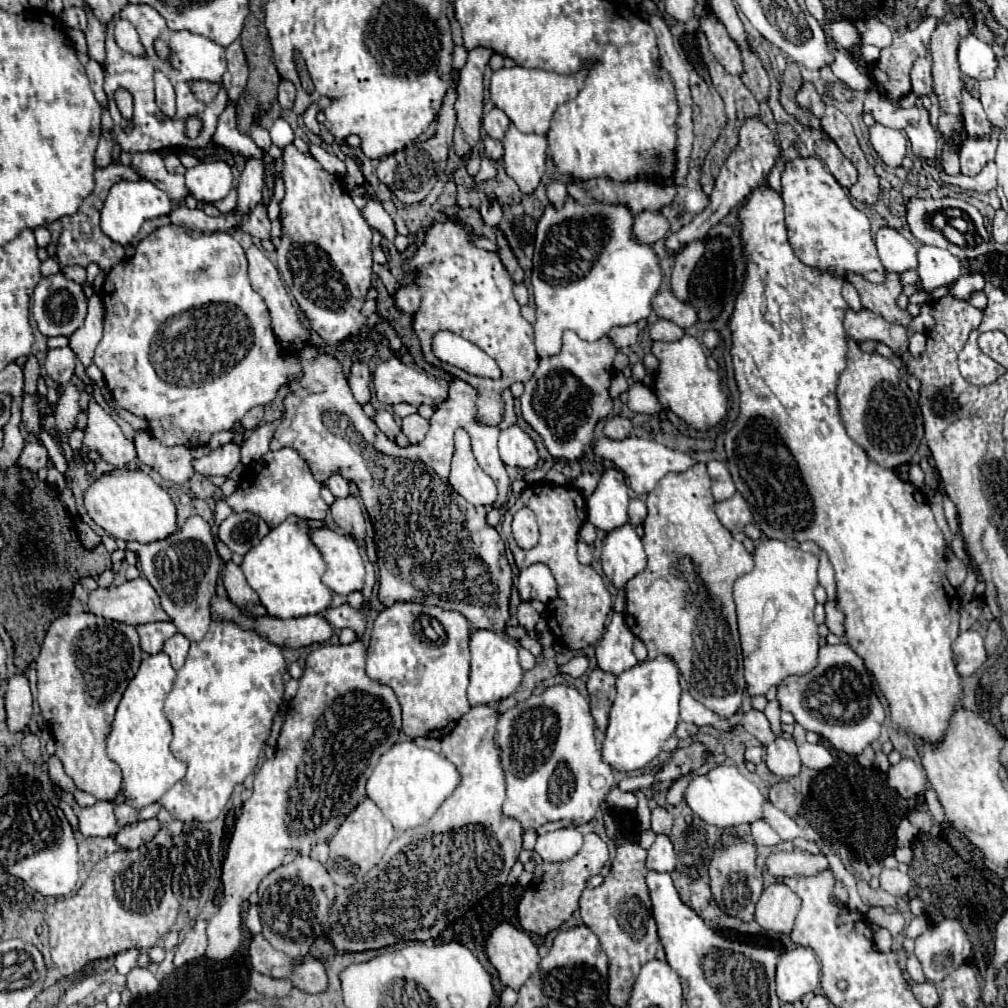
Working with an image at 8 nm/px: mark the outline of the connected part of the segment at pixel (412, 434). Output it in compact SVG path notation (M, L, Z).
M409 415L409 417L403 419L401 429L407 435L409 443L419 443L419 441L423 441L423 437L429 431L429 421L423 419L421 415Z

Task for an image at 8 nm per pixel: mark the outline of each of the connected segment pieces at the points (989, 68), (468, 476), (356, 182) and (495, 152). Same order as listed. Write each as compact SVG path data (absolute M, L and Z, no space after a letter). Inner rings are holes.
M969 33L959 43L959 67L969 77L989 79L995 75L995 67L997 67L995 53L985 41Z
M459 431L459 435L455 437L455 457L449 483L461 497L465 497L473 505L491 505L497 499L495 483L475 463L469 447L469 435L465 431Z
M345 157L345 165L347 165L347 175L345 175L345 187L349 193L353 193L355 187L363 187L365 185L365 177L359 169L359 165L351 159L351 157Z
M485 137L483 143L485 143L485 155L487 155L487 157L491 157L491 159L501 159L501 155L503 155L503 143L501 143L501 141L491 139L491 137Z

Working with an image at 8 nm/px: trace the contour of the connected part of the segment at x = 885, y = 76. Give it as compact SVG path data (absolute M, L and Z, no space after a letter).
M927 17L923 21L919 21L919 25L915 29L901 29L899 35L893 39L893 43L885 49L881 49L881 57L873 63L871 69L871 77L873 81L883 89L883 95L891 101L893 107L901 107L901 97L907 95L911 91L911 83L909 83L909 67L913 65L913 61L917 57L925 57L927 49L929 49L929 37L935 29L939 19L935 17Z

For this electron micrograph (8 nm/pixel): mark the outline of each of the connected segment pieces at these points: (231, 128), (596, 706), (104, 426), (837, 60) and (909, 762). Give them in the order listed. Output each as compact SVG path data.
M229 101L225 111L219 117L217 131L213 135L217 145L223 145L231 153L241 153L245 157L265 157L265 151L259 149L249 135L241 135L235 127L235 105Z
M593 669L589 675L589 681L587 681L591 715L601 733L605 733L605 729L609 725L609 713L611 713L613 695L615 695L615 681L617 681L615 675L603 673L599 669Z
M91 399L87 417L89 421L85 429L83 447L77 451L73 465L83 465L83 459L87 455L97 453L103 461L117 469L127 467L127 463L131 463L137 457L135 445L123 435L121 427L115 423L111 413L107 413L95 399Z
M829 43L829 51L833 55L833 61L829 63L829 67L847 87L851 87L853 91L869 91L871 89L869 75L863 73L863 69L853 61L853 57L849 55L847 49L835 47L833 43Z
M901 759L887 771L887 783L901 797L913 797L925 789L925 773L913 759Z

